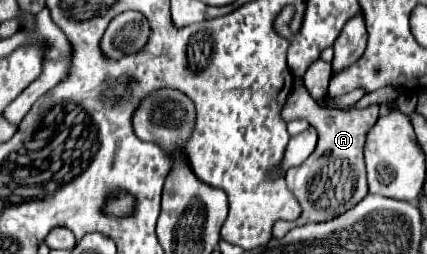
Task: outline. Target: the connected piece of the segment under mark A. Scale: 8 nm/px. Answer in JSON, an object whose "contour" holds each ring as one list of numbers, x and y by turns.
{"contour":[[296,80,290,98,282,110,284,118,304,118,318,130,318,144,314,152,296,168,286,172,286,182,292,194,302,204,302,216,294,222,276,222,272,228,272,238,282,238,296,226,304,226,310,222,328,222,338,218,340,214,354,208,366,194,366,168,364,168,364,142,370,126,378,120,378,106,368,106,364,110,322,110,308,90,304,88,302,80]]}

